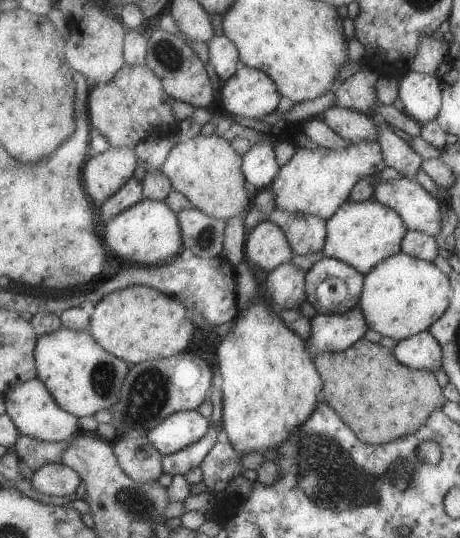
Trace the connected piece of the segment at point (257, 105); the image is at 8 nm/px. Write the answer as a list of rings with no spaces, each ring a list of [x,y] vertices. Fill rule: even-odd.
[[[243,65],[222,88],[222,104],[232,116],[262,119],[277,111],[282,94],[263,70]]]

